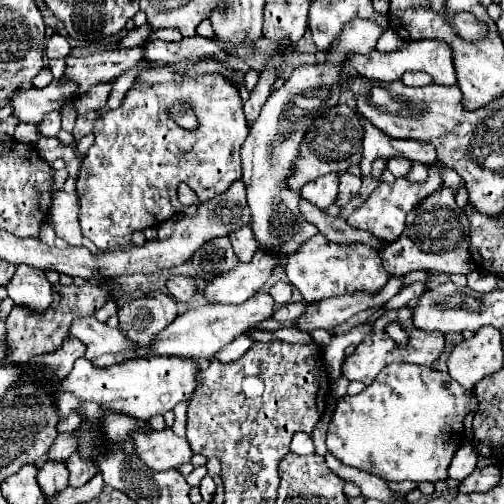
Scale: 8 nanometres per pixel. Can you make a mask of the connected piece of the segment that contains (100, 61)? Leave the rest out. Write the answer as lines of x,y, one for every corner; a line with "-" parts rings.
139,48
107,50
85,58
65,56
65,78
77,84
77,96
85,96
93,86
107,84
143,58

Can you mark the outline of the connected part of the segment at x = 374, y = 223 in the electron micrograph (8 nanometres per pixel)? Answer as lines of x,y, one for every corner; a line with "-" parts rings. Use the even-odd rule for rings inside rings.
435,162
433,166
429,166
429,176
425,182
417,184
417,182
409,182
407,178
397,178
393,184
379,184
371,196
347,218
347,224
353,228
361,228
367,232
373,232
373,236
377,236
383,242
393,242
401,236
403,228
405,228
405,218
407,214
427,196
435,194
439,188
443,186
443,178
441,178
441,170
439,170
439,162

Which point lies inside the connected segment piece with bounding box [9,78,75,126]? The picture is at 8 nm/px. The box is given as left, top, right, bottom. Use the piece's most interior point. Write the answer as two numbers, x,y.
29,106

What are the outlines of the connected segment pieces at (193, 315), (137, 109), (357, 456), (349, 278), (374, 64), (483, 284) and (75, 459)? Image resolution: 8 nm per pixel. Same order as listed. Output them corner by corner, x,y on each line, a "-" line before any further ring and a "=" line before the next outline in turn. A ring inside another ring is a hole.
261,292
251,296
247,302
239,306
219,306
219,304
197,306
177,316
165,330
161,330
155,336
155,340
147,346
147,352
153,356
177,356
177,358
191,358
195,362
209,362
221,348
231,344
239,334
253,328
253,324
271,318
273,313
273,298
269,293
=
205,74
195,78
183,76
179,82
163,82
163,84
135,82
125,92
121,106
115,110
107,110
95,122
93,134
95,134
95,144
89,148
87,156
83,158
79,178
77,178
77,194
79,194
79,206
81,206
81,212
79,212
81,232
99,250
119,250
131,242
131,234
135,230
157,226
169,220
175,212
195,216
197,212
195,204
183,206
177,200
177,186
181,182
189,184
189,188
199,196
199,202
207,202
223,194
233,182
241,180
239,148
249,134
249,126
245,122
239,88
221,74
-
181,102
191,104
191,110
195,112
199,122
197,128
185,130
175,120
171,120
169,116
171,108
-
155,168
167,168
169,174
165,176
=
389,364
361,394
345,394
337,402
327,430
327,450
343,464
375,474
387,482
445,480
453,452
459,448
463,418
471,410
475,410
475,396
467,394
465,388
459,388
449,374
419,364
=
315,234
311,240
301,244
299,252
289,256
285,270
287,270
289,282
299,288
299,292
303,294
303,300
307,302
323,300
329,296
351,294
355,290
377,292
389,278
389,274
381,268
381,260
375,250
367,246
343,248
343,244
329,242
323,234
=
411,40
411,42
405,42
405,46
401,50
395,50
395,52
379,52
377,48
373,48
369,54
351,52
349,58
351,58
349,62
353,64
353,68
361,76
373,78
373,80
391,82
391,80
399,80
405,72
421,70
421,72
431,74
435,84
447,84
447,86
457,84
455,68
453,68
453,50
443,40
=
473,270
467,274
469,278
469,288
471,290
477,290
477,292
491,292
497,288
497,278
493,274
487,274
487,272
481,272
481,270
=
71,454
71,458
65,464
69,470
69,486
75,486
75,488
83,486
97,474
97,468
95,464
91,464
91,460
79,460
79,456
75,454

